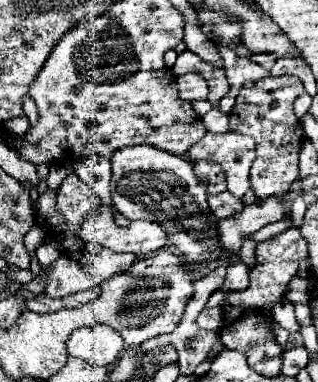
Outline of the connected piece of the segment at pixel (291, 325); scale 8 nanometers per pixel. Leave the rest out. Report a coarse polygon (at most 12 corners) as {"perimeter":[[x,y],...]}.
{"perimeter":[[287,298],[273,306],[273,320],[297,332],[293,302]]}

